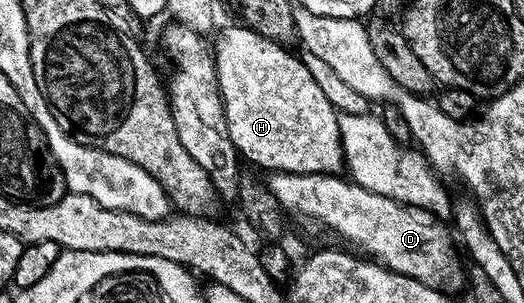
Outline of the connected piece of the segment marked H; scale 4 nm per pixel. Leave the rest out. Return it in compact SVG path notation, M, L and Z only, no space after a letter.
M243 24L223 29L213 47L229 136L244 161L249 160L267 172L338 175L344 169L338 112L296 53L291 54L284 45L263 38Z

